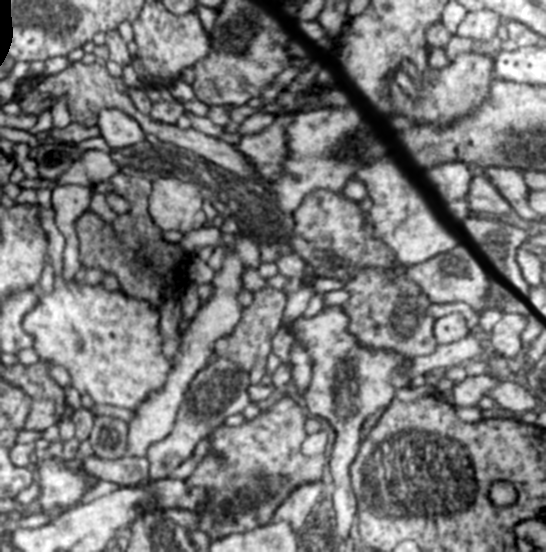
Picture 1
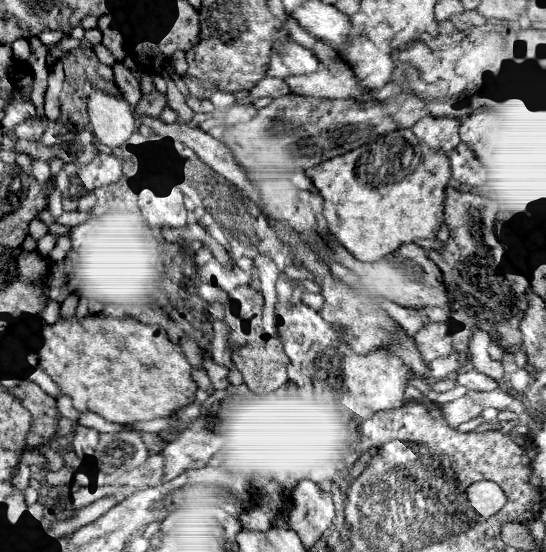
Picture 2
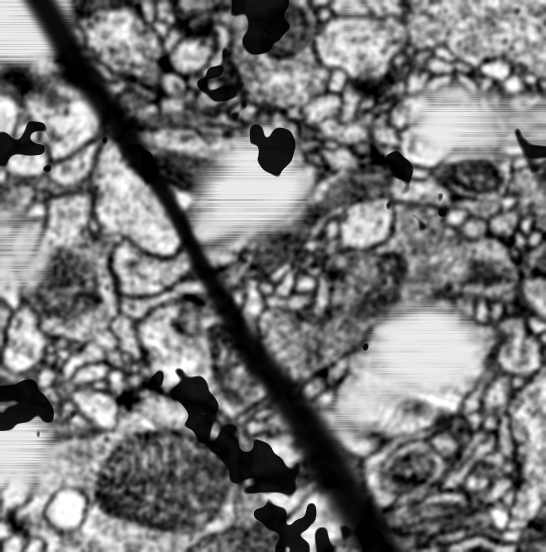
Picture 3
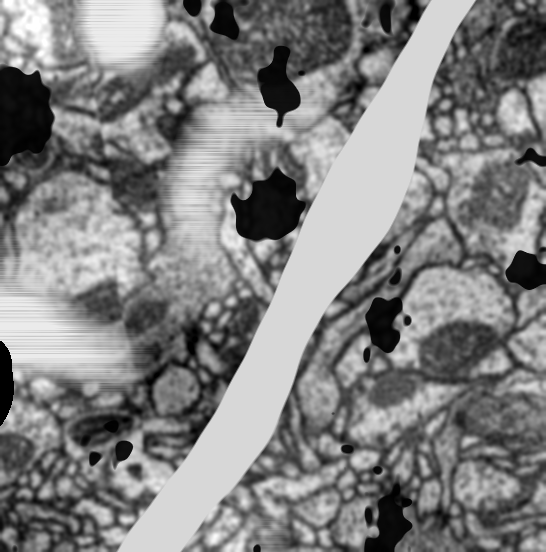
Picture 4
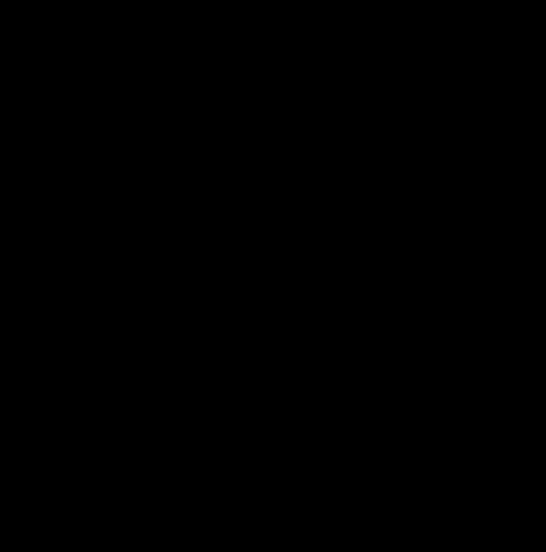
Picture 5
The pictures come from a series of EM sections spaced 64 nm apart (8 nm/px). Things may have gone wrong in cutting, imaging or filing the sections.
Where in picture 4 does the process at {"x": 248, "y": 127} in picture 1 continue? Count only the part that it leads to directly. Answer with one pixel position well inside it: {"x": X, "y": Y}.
{"x": 359, "y": 459}

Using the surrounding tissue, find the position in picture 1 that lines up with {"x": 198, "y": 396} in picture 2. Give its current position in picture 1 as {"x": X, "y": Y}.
{"x": 176, "y": 383}

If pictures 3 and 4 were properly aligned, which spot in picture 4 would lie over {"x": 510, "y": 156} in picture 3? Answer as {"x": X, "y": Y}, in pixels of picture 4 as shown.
{"x": 63, "y": 458}

